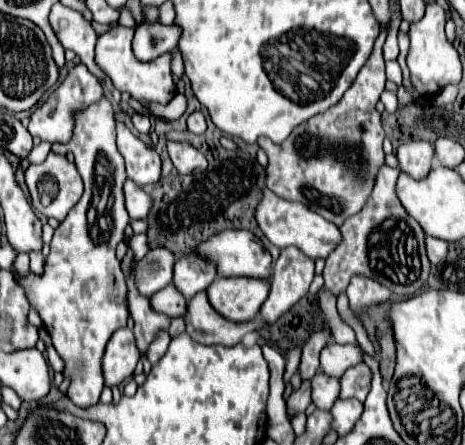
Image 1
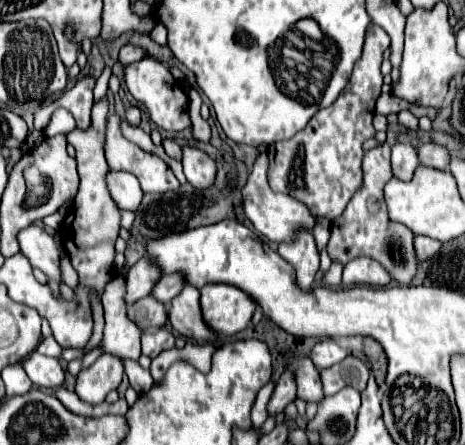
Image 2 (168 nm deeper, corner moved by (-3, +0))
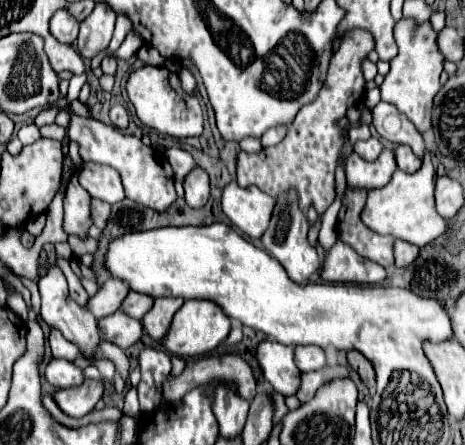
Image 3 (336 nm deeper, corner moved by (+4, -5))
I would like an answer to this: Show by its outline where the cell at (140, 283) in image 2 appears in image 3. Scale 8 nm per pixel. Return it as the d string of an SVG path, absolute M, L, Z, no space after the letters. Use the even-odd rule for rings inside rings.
M108 279L104 285L98 287L98 293L90 299L88 303L90 313L98 319L112 315L114 311L120 309L120 303L128 293L130 293L128 283L120 283L120 279Z

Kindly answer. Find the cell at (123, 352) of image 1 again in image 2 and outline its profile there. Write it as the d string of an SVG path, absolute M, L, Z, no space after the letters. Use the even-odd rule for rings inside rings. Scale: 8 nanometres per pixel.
M101 354L101 358L91 368L85 368L79 372L75 382L75 394L87 404L101 404L111 390L117 390L117 386L121 384L121 378L123 378L121 358L113 354Z

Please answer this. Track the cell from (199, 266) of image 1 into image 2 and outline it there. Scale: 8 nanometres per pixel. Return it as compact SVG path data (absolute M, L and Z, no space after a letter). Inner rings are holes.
M167 274L157 280L157 284L151 290L151 296L155 300L159 300L161 304L169 306L169 302L175 298L175 294L179 294L179 290L183 286L185 286L185 282L183 282L183 278L179 278L179 274Z

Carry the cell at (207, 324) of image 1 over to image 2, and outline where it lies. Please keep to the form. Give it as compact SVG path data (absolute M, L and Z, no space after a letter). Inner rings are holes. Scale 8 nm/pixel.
M185 286L167 308L167 322L175 332L179 332L187 340L195 340L199 344L215 340L217 336L203 324L199 310L199 290L195 286Z

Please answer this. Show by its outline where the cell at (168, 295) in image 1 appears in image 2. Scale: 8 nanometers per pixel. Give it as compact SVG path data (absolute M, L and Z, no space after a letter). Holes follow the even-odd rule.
M147 296L147 298L141 298L139 302L127 306L127 316L141 330L161 328L167 322L167 308L159 306L159 302L155 302L155 298Z

